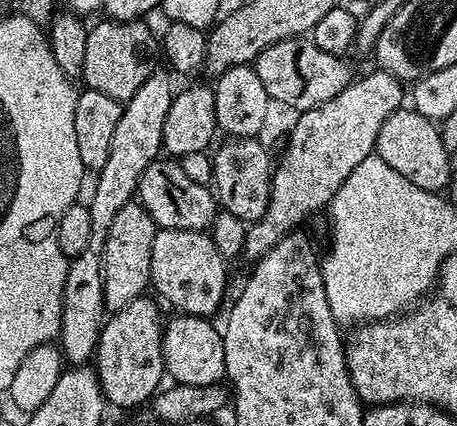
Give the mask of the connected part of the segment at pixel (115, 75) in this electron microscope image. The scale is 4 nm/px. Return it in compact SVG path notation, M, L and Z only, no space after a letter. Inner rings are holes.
M103 20L89 29L86 36L86 57L82 64L84 73L82 82L87 89L102 92L102 96L110 96L118 103L126 103L146 80L158 69L158 62L162 54L162 46L152 35L147 21L113 22Z

